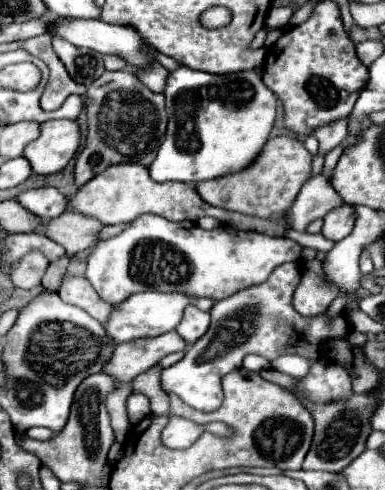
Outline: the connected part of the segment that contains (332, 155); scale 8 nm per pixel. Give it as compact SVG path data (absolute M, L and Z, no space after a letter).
M336 146L336 148L332 148L332 150L326 154L326 164L324 164L324 170L322 170L326 178L330 178L330 172L332 172L332 168L336 166L336 162L338 162L342 150L344 150L342 146Z

